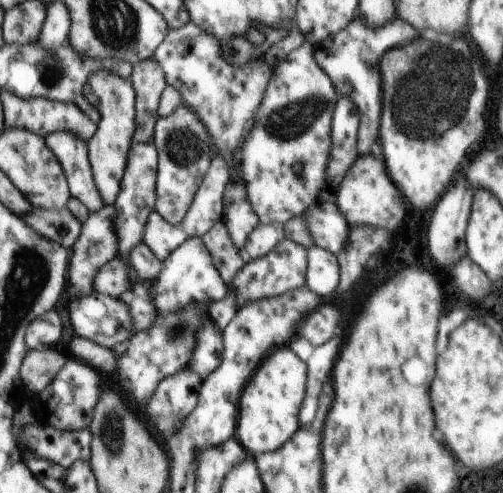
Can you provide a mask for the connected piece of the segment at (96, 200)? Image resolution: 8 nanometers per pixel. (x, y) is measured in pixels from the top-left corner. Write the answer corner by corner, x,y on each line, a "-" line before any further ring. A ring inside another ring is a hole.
66,131
49,134
45,142
63,166
71,196
80,199
89,214
104,208
102,195
93,179
87,155
87,143
74,133

